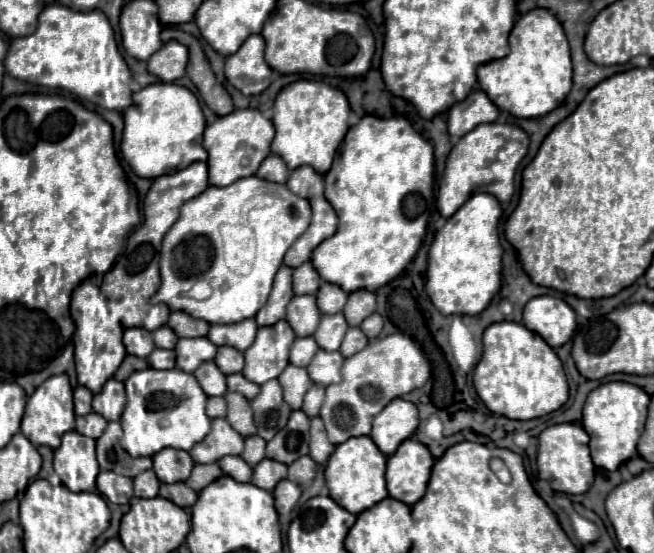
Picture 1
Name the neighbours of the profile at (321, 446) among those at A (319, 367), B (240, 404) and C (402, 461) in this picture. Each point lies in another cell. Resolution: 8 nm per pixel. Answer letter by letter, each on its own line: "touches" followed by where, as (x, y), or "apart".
A: apart
B: apart
C: apart

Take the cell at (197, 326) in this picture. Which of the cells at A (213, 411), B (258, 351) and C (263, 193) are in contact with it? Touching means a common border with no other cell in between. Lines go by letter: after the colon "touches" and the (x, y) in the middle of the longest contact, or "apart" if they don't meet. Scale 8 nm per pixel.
A: apart
B: apart
C: touches (191, 316)

